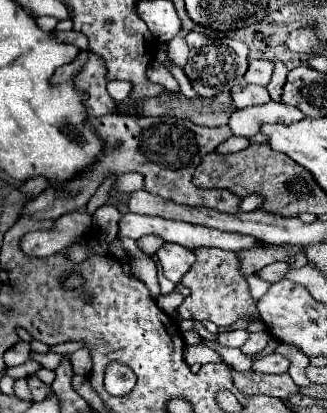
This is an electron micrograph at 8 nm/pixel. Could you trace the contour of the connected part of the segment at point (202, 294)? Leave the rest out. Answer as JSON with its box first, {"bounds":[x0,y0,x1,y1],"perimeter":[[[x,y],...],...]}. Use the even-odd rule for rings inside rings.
{"bounds":[179,247,257,327],"perimeter":[[[199,247],[195,249],[197,261],[195,265],[183,275],[181,283],[191,289],[191,295],[179,305],[181,319],[209,319],[219,327],[229,327],[243,315],[257,315],[255,299],[249,293],[249,283],[239,271],[239,259],[233,251],[214,247]]]}

